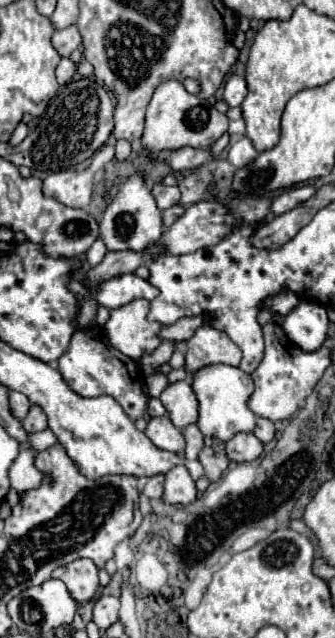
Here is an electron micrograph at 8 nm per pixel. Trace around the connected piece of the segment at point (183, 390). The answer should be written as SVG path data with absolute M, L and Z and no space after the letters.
M181 380L175 384L169 384L163 394L159 396L159 400L163 402L171 422L175 428L183 430L187 424L195 424L197 422L197 398L193 396L191 384Z

